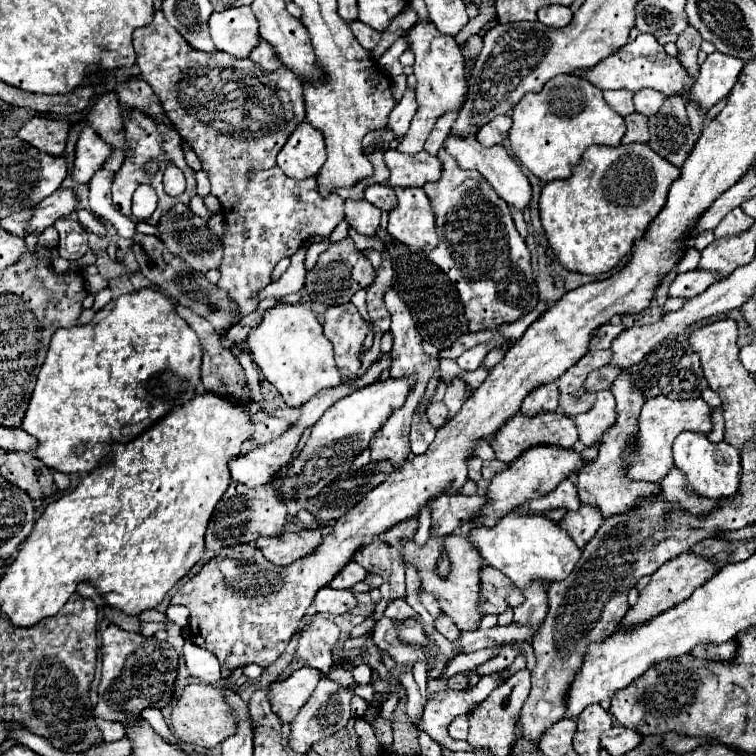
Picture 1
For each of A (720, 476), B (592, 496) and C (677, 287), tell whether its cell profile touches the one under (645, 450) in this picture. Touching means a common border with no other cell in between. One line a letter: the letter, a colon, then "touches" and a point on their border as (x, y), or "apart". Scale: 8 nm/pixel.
A: touches (677, 436)
B: touches (633, 446)
C: apart

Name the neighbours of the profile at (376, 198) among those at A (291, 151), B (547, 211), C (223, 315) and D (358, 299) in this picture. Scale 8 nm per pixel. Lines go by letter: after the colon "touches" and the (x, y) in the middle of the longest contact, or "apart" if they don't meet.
A: apart
B: apart
C: apart
D: apart

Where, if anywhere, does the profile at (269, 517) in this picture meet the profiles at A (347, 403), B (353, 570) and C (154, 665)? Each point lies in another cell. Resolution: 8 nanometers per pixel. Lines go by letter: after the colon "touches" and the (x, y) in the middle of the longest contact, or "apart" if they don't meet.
A: touches (278, 492)
B: apart
C: apart

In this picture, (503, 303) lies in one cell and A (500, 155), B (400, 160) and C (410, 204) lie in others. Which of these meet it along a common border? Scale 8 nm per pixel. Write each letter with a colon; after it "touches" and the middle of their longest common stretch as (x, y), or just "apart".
A: touches (477, 172)
B: touches (440, 174)
C: touches (434, 221)

